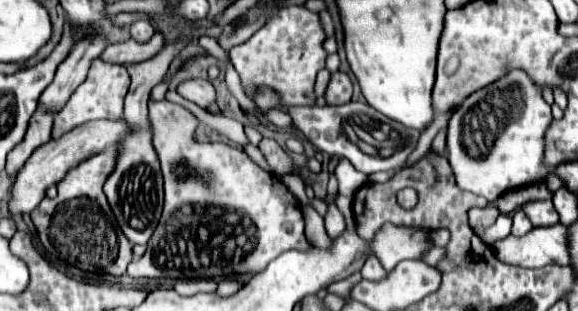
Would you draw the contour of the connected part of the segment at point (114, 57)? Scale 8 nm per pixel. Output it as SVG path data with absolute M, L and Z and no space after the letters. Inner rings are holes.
M156 33L148 43L136 43L134 39L128 39L128 41L120 41L120 43L106 47L100 59L108 61L108 63L118 63L118 65L142 63L142 61L152 59L152 55L158 55L160 47L164 47L164 43L166 43L166 39L162 33Z

